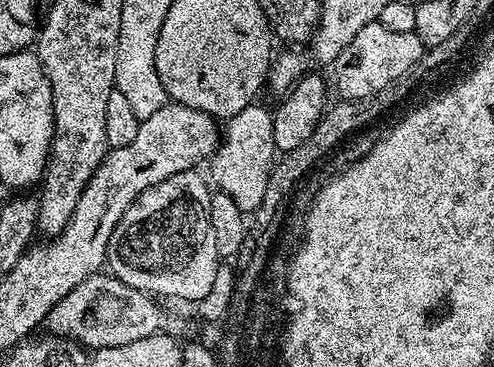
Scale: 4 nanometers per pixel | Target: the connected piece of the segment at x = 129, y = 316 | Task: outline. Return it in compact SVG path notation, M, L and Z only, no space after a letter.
M101 271L78 283L78 287L70 291L70 295L54 303L54 307L48 312L46 329L49 334L61 339L85 345L88 351L134 343L156 333L162 333L165 337L183 338L183 319L171 317L160 305L163 304L157 298Z

